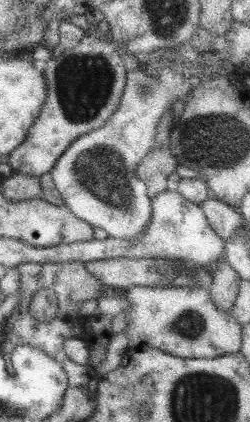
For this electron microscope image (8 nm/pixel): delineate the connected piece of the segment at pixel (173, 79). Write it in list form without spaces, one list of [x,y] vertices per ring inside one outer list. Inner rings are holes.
[[[143,65],[126,72],[126,82],[123,86],[117,109],[103,122],[101,127],[89,130],[86,134],[74,139],[67,149],[57,158],[56,164],[48,171],[52,182],[63,198],[63,205],[81,221],[92,227],[103,229],[112,238],[138,238],[147,225],[151,215],[151,200],[146,194],[146,185],[136,176],[135,168],[147,155],[154,144],[154,137],[159,118],[170,109],[177,99],[185,100],[195,86],[188,75],[183,75],[179,69],[163,67],[156,76],[143,72]]]

